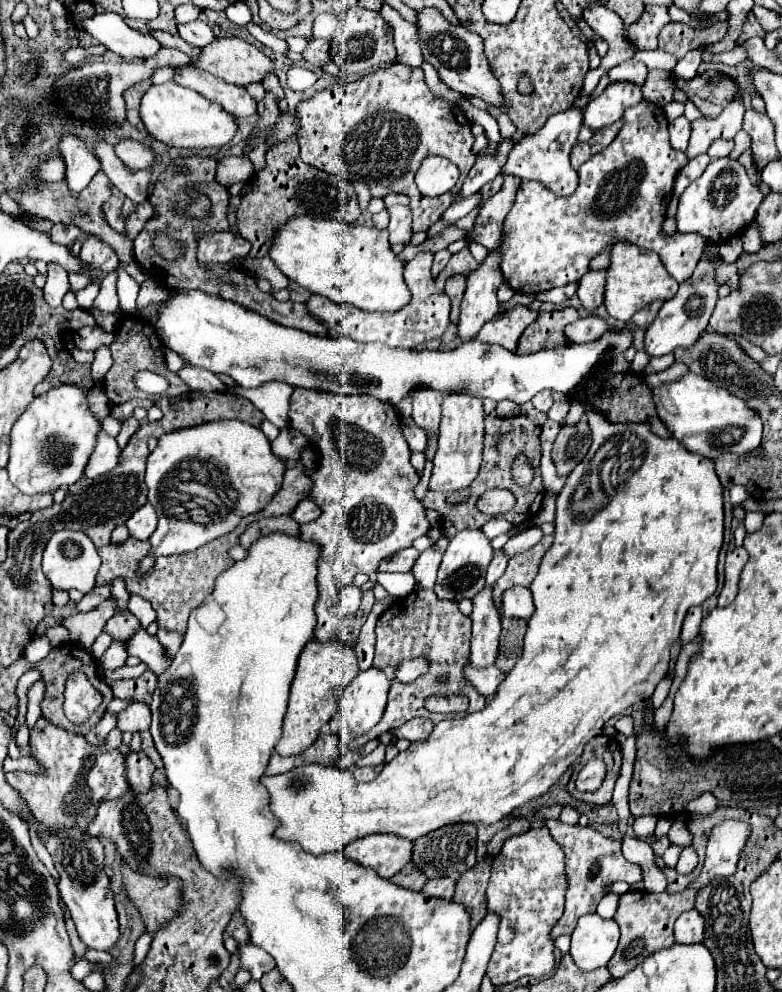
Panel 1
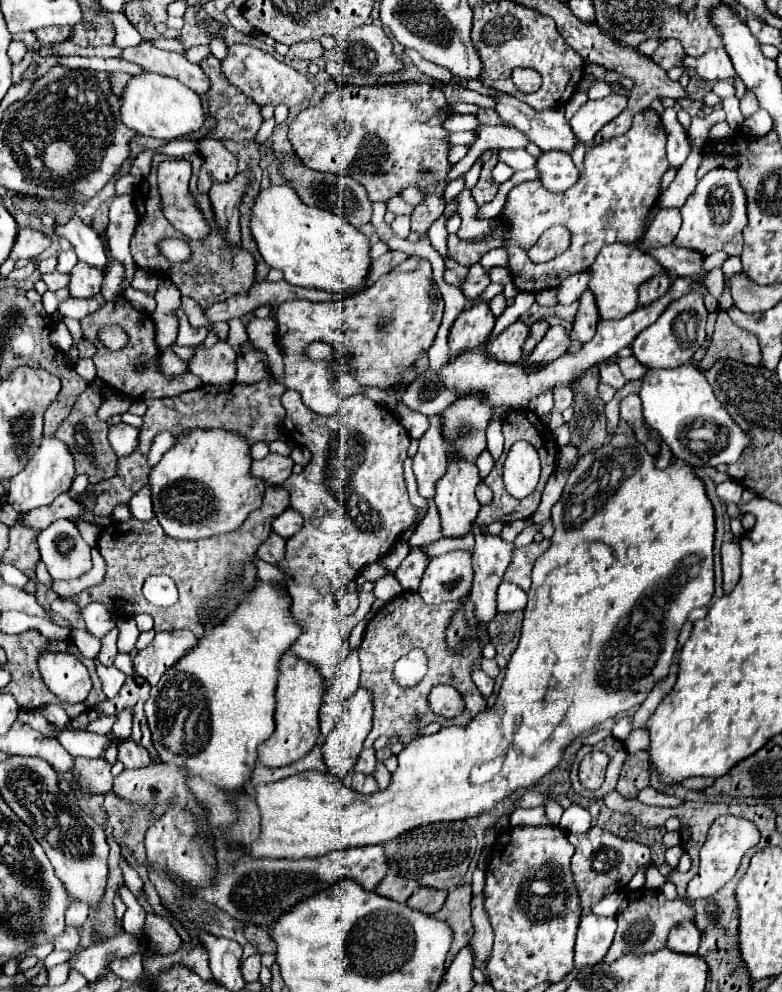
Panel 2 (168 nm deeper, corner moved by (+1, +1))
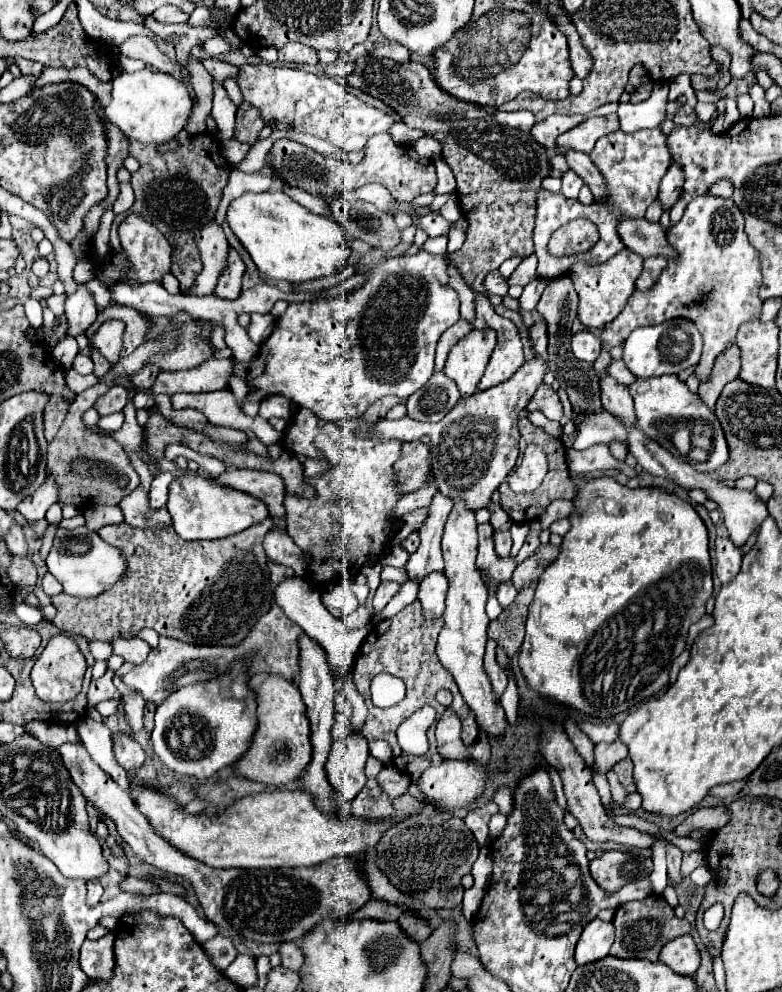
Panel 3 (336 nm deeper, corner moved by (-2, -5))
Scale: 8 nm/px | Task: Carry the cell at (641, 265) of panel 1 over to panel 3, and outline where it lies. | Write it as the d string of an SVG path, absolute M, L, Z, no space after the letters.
M624 248L622 252L614 254L610 260L596 264L596 266L588 266L586 262L578 262L574 264L574 268L570 268L570 278L574 282L574 288L580 296L580 306L578 306L578 318L586 328L602 328L606 324L610 324L610 320L614 320L624 304L630 298L630 292L634 292L634 284L640 276L640 272L644 270L644 258L630 252L628 248Z

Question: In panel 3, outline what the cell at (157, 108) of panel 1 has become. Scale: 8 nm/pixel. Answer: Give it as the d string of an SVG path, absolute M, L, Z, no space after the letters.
M144 68L140 72L122 72L114 76L112 86L112 100L106 106L104 114L130 140L144 144L166 144L186 128L194 100L190 90L174 76Z

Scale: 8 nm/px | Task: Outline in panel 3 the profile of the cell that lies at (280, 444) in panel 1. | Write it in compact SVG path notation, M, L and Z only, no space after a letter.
M230 468L222 476L218 476L218 482L236 490L242 490L246 494L252 494L268 504L270 514L276 518L274 528L284 528L284 494L286 486L282 476L266 470L248 470L248 468Z

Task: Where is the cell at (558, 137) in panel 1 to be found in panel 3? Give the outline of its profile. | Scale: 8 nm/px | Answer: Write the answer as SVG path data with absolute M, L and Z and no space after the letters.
M568 170L568 172L562 174L562 194L566 198L578 198L578 192L580 192L582 184L584 182L582 182L582 178L576 172Z

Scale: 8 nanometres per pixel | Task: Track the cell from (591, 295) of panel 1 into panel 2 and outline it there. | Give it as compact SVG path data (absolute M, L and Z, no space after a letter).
M585 290L583 296L579 298L579 312L573 320L573 328L571 328L571 340L577 340L579 344L585 344L593 338L595 334L595 326L597 326L599 314L597 314L597 306L595 306L595 298L591 294L591 290Z

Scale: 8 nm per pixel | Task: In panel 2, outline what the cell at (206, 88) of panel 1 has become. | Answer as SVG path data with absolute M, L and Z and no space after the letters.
M141 42L137 46L125 48L123 58L127 62L133 62L133 64L141 66L143 70L159 72L163 76L173 76L201 96L205 96L207 90L209 90L209 80L203 74L199 64L191 64L181 54L161 50L153 42Z

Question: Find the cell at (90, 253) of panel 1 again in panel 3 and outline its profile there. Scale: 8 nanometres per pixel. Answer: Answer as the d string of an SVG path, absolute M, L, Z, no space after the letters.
M80 284L74 294L66 300L66 318L68 318L68 334L82 334L98 316L98 308L94 304L94 296L90 290Z

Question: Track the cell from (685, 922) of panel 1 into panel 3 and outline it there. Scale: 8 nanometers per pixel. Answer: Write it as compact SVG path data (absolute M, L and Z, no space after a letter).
M686 934L666 944L660 952L660 960L678 974L694 974L700 966L700 952L692 936Z

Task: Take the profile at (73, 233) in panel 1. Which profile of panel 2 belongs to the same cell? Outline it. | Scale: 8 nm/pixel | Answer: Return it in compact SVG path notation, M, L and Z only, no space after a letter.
M19 228L19 234L15 236L15 246L11 248L9 258L13 258L13 260L35 258L49 246L51 246L49 236L43 236L41 232L31 230L31 228Z

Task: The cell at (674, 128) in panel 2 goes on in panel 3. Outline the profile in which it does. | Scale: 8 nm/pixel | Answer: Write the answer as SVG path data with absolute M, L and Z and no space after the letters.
M674 162L674 164L670 164L670 168L668 168L668 172L666 172L666 176L662 178L662 184L660 184L658 198L662 202L662 208L674 206L674 202L682 194L682 184L684 184L684 172L678 166L678 162Z

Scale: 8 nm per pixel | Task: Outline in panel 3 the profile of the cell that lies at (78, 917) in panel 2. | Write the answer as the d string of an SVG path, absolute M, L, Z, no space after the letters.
M90 882L90 884L88 884L86 902L88 902L90 906L94 906L94 904L100 902L100 896L102 896L102 886L100 886L100 882Z

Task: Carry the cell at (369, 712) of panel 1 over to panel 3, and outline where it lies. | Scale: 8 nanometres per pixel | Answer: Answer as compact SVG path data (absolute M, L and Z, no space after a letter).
M350 730L346 738L332 742L326 762L326 776L330 786L348 802L354 800L354 796L366 784L364 762L368 754L368 740L362 736L362 732Z

